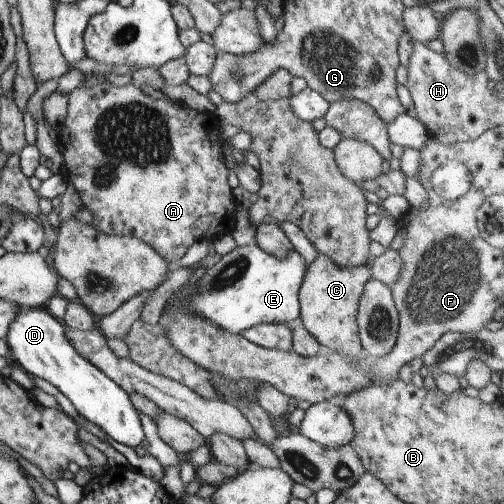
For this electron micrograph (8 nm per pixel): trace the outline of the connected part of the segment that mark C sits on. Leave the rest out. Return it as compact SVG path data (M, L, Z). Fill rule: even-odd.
M321 255L308 264L298 290L299 317L303 328L318 344L349 357L362 354L356 310L362 288L369 278L370 260L363 269L338 269Z

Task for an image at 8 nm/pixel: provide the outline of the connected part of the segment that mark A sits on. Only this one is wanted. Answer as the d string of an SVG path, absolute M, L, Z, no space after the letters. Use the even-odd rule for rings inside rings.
M105 82L97 84L92 88L78 86L68 95L66 115L61 124L55 127L59 149L61 148L64 165L62 172L65 180L71 182L75 190L79 192L82 206L92 214L91 224L97 231L105 235L136 236L139 240L148 244L155 252L163 256L171 267L179 263L179 259L191 244L200 239L211 239L220 235L229 234L234 225L234 214L236 213L236 202L232 196L231 189L227 184L228 164L225 162L227 152L221 140L221 132L216 124L215 115L207 112L195 112L183 104L177 104L169 98L152 98L144 94L135 84L128 83L124 86L115 86L113 83Z

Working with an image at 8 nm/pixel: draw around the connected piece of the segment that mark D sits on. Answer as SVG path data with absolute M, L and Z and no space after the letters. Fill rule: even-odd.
M19 305L18 315L11 319L4 338L11 356L26 374L47 380L71 402L84 419L92 422L113 440L135 448L144 439L144 432L128 394L71 346L64 328L64 324L45 307L27 308Z

